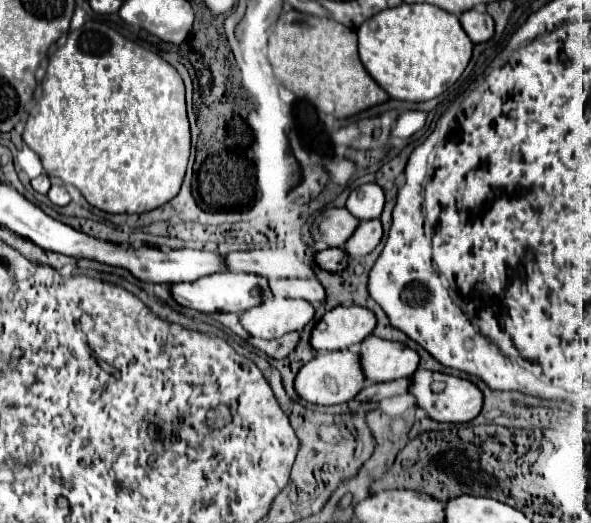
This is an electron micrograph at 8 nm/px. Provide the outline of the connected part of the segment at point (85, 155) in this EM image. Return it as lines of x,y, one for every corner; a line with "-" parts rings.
89,20
79,30
71,32
67,36
67,42
61,48
57,48
55,54
51,56
49,66
47,66
47,76
43,82
43,96
29,112
23,140
41,158
45,174
57,176
63,182
73,184
91,206
95,206
103,212
109,212
109,214
143,214
143,212
155,210
179,194
183,178
185,178
189,154
191,154
191,128
189,128
189,118
187,118
187,108
185,108
183,80
181,80
179,72
169,62
165,62
159,54
155,54
155,51
123,38
119,32
115,32
113,28
109,28
103,22

